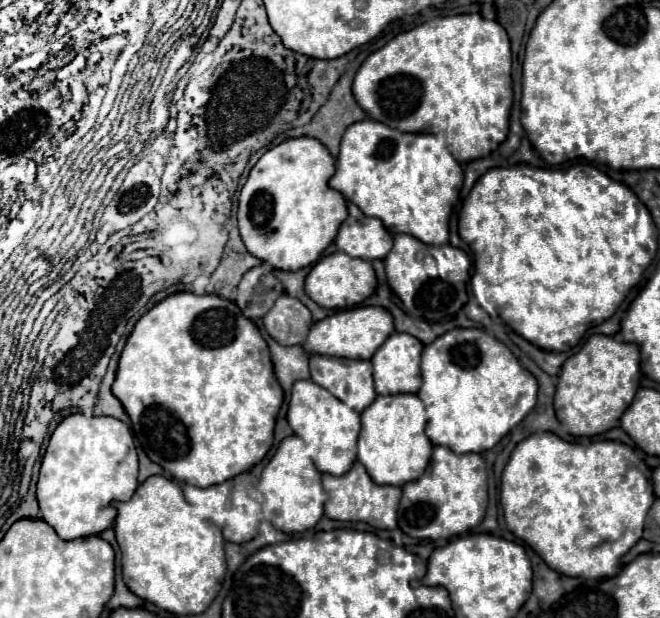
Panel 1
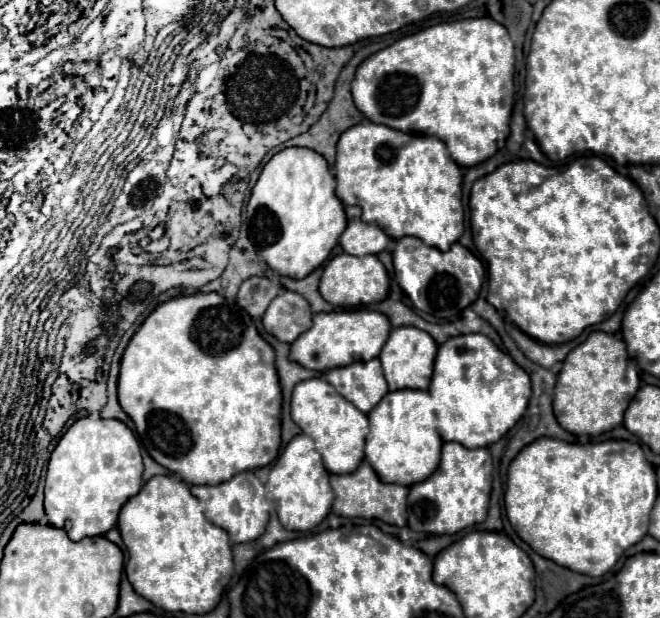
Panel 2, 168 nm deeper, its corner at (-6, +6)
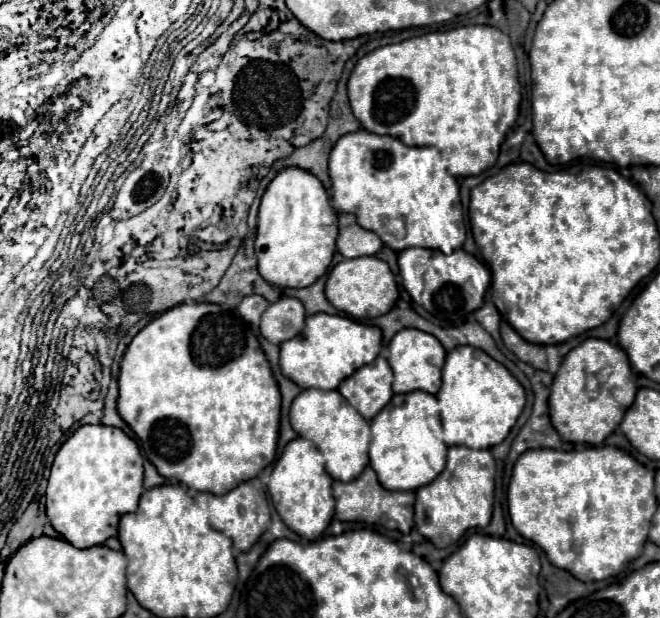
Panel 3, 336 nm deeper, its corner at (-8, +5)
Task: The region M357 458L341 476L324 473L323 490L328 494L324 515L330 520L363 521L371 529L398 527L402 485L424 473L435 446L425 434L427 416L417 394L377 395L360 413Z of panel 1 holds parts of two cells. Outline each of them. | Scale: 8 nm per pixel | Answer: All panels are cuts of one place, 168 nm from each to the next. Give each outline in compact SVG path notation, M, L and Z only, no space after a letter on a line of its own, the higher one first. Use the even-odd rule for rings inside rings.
M417 394L377 395L360 413L357 458L378 485L402 487L424 473L435 446L425 434L427 416Z
M359 460L354 461L351 469L341 476L324 473L323 490L328 494L324 515L330 520L348 522L363 521L371 529L392 530L398 527L398 506L402 497L402 487L378 485L367 473Z

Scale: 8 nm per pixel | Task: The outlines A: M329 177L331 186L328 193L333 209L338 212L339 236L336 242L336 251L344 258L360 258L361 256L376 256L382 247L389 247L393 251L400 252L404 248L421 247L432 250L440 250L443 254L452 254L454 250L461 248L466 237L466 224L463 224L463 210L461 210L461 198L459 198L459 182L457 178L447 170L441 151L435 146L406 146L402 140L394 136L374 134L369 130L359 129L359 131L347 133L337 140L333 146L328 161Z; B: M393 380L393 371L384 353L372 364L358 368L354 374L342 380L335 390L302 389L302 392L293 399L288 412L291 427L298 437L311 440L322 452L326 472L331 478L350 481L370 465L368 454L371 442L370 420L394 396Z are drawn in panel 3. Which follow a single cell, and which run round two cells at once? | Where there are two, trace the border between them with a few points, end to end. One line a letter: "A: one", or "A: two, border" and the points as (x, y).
A: two, border (338, 213), (340, 211), (352, 213), (356, 221), (362, 227), (370, 229), (384, 245)
B: two, border (336, 389), (352, 406), (369, 421)

